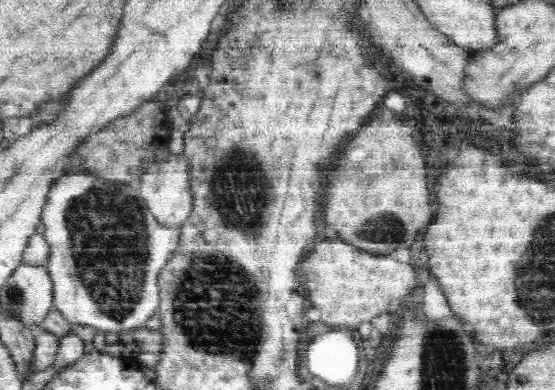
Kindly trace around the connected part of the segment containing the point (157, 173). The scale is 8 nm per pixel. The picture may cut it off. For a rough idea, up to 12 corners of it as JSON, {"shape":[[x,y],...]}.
{"shape":[[184,154],[154,160],[137,189],[158,223],[179,227],[192,212]]}

